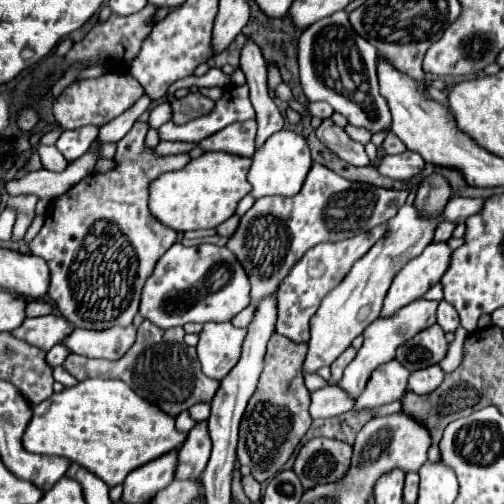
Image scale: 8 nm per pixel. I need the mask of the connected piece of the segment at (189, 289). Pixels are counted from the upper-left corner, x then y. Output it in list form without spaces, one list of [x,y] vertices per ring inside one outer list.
[[[174,243],[168,253],[158,261],[150,281],[142,291],[140,315],[162,329],[194,323],[222,323],[230,321],[250,305],[250,281],[228,247],[198,245],[184,247]]]

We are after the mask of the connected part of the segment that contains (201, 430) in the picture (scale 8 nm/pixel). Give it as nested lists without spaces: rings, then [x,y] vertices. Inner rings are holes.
[[[200,421],[186,439],[186,445],[178,451],[178,465],[174,471],[174,479],[196,479],[206,469],[208,457],[210,457],[210,437],[208,427],[204,421]]]

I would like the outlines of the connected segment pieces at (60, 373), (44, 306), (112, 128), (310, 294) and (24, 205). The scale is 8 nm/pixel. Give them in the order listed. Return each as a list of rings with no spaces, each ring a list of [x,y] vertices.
[[[54,367],[54,379],[56,379],[58,383],[62,383],[64,387],[74,387],[74,385],[78,385],[78,381],[76,381],[64,367]]]
[[[34,299],[26,305],[28,317],[42,317],[42,315],[50,315],[50,313],[52,313],[52,305],[46,299]]]
[[[146,95],[140,97],[138,103],[136,103],[134,107],[130,107],[126,113],[122,113],[118,119],[106,123],[104,127],[100,127],[96,141],[98,141],[100,145],[102,145],[102,143],[116,143],[116,141],[120,141],[120,139],[130,131],[130,127],[134,125],[134,121],[150,107],[150,103],[152,103],[152,101],[150,101]]]
[[[378,225],[378,229],[372,229],[368,233],[358,233],[350,239],[336,241],[336,243],[318,243],[316,247],[306,251],[304,257],[284,277],[282,287],[278,287],[276,333],[288,337],[294,343],[308,343],[310,341],[310,319],[318,311],[322,297],[346,277],[346,273],[352,269],[352,265],[354,265],[354,261],[358,261],[358,257],[366,255],[368,249],[378,239],[382,239],[384,231],[386,231],[386,225]]]
[[[16,195],[16,197],[10,197],[8,207],[14,207],[18,211],[18,217],[16,217],[16,223],[14,223],[14,233],[12,233],[14,241],[20,241],[24,237],[26,229],[30,227],[32,219],[34,219],[36,201],[38,201],[36,195]]]

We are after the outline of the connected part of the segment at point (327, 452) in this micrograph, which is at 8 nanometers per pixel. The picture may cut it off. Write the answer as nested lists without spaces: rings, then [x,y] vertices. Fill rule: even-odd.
[[[310,439],[298,453],[294,473],[302,481],[304,489],[312,489],[322,483],[342,481],[350,469],[352,447],[334,439]]]

